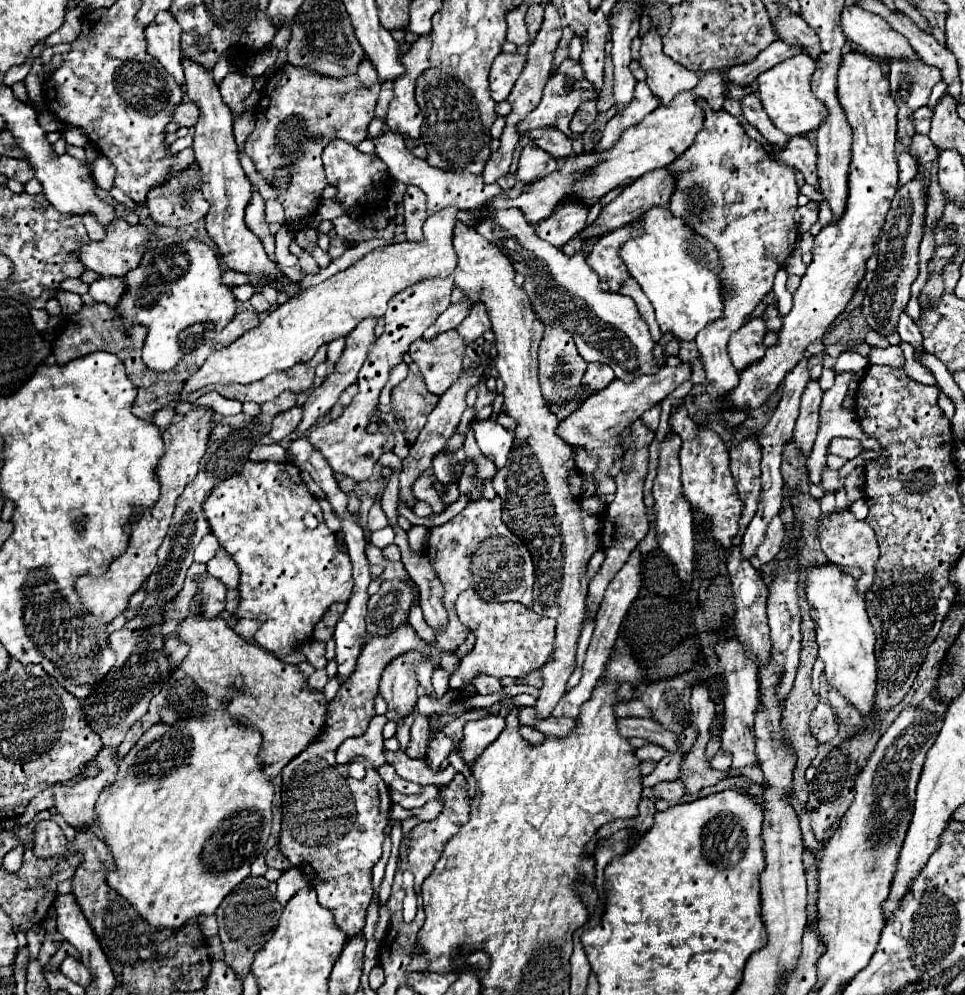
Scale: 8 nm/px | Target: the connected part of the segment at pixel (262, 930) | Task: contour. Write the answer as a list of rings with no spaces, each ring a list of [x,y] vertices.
[[[247,876],[243,882],[245,884],[239,884],[227,894],[215,912],[219,922],[219,938],[225,948],[225,962],[237,972],[239,978],[245,978],[251,972],[251,960],[255,958],[255,952],[271,938],[271,932],[277,928],[279,916],[283,912],[283,906],[275,898],[275,882],[257,876]]]

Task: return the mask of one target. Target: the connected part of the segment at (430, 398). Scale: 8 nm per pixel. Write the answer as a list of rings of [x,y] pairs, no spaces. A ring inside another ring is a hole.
[[[409,364],[409,376],[391,392],[391,406],[395,414],[399,414],[407,424],[405,438],[409,442],[415,442],[437,402],[439,396],[427,390],[419,366]]]

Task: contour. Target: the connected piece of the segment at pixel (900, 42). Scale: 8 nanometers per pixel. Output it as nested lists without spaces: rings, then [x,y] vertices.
[[[851,4],[841,14],[841,28],[847,40],[859,44],[867,54],[879,60],[917,60],[907,38],[895,32],[879,14],[863,12],[863,8]]]

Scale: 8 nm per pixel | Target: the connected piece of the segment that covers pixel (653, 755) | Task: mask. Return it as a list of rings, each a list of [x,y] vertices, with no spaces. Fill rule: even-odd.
[[[645,744],[643,748],[637,750],[639,760],[655,760],[655,762],[659,762],[665,754],[667,754],[667,750],[663,746],[657,746],[657,744]]]

